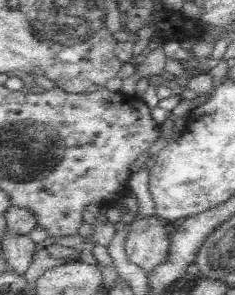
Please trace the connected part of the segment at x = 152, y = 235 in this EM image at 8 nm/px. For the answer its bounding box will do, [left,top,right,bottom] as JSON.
[124,216,169,276]

